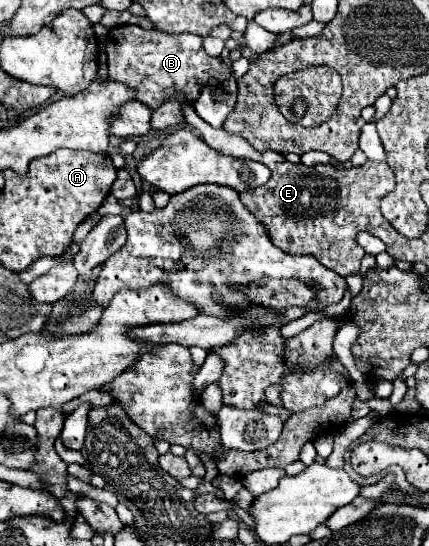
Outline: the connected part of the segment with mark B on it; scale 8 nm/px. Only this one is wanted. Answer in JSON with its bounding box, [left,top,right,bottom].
[107,24,231,110]

